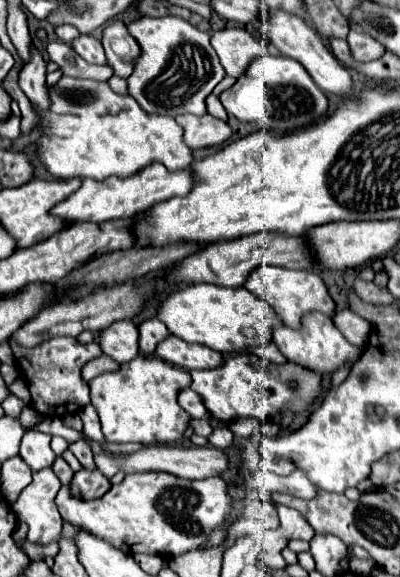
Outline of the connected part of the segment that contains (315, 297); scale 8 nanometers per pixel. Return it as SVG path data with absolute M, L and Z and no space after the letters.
M264 264L264 266L254 268L254 272L248 274L242 288L252 292L254 296L258 296L264 304L268 304L282 318L282 322L290 328L298 328L302 316L308 314L308 312L314 312L314 310L318 310L322 314L328 314L328 316L334 316L336 304L330 298L328 290L326 290L326 284L320 280L320 276L314 270L294 272L294 270L288 270L288 268L266 266Z

